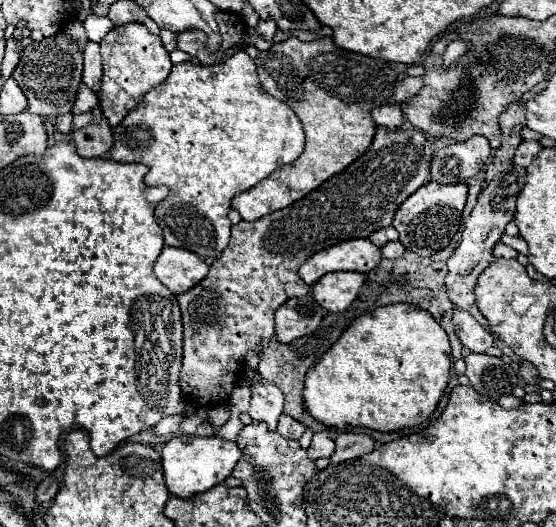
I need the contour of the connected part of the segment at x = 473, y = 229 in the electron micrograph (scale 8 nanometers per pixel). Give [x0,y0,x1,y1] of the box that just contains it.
[446,166,526,328]

